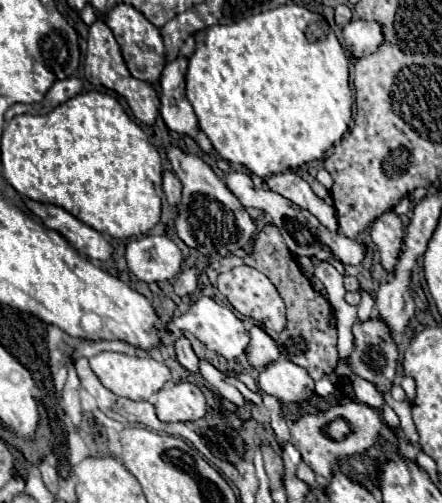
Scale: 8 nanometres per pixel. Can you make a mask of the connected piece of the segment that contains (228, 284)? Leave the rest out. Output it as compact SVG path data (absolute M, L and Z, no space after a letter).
M235 267L227 273L221 273L217 279L217 289L229 299L229 303L245 317L255 319L263 329L271 331L283 331L287 325L287 313L285 313L285 303L281 295L277 293L275 285L257 269L253 267Z

